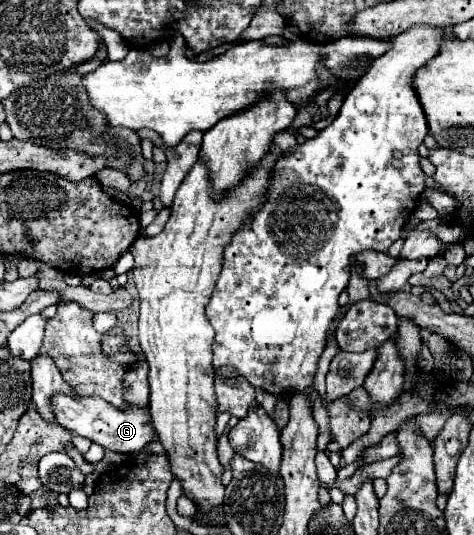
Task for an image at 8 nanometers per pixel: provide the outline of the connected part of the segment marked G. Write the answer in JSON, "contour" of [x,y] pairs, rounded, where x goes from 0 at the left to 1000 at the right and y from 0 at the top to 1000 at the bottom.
{"contour":[[[118,736],[118,744],[110,744],[110,770],[118,774],[118,789],[127,796],[236,845],[253,845],[253,849],[291,845],[325,819],[325,800],[316,789],[312,763],[295,763],[287,755],[270,755],[266,763],[245,763],[232,751],[219,751],[215,744],[203,740],[143,744],[143,736]]]}

